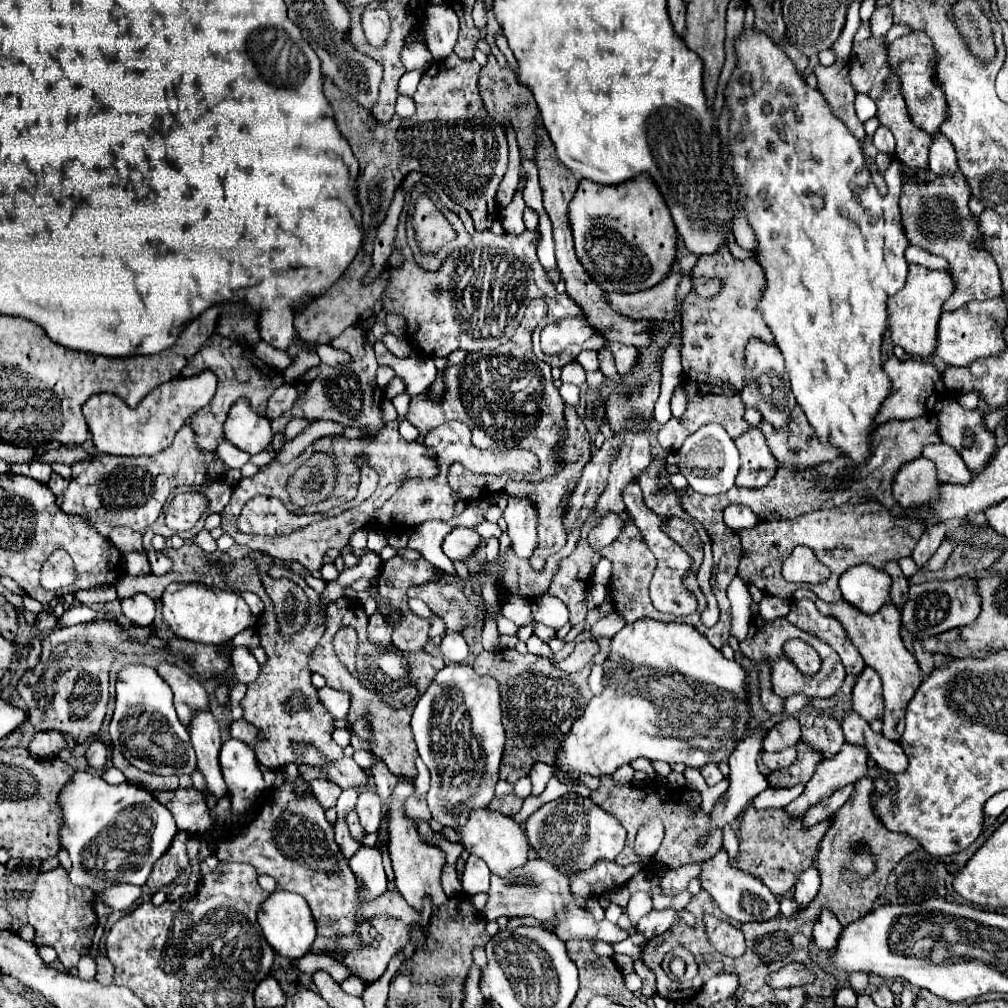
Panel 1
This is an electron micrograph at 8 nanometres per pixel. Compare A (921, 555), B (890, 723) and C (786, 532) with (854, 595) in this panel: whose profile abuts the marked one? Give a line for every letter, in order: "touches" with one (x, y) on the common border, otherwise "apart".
A: apart
B: touches (860, 609)
C: touches (852, 567)

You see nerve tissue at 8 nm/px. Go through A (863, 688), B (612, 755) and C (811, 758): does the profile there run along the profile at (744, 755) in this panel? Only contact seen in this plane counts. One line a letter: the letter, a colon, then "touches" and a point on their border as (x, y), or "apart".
A: apart
B: touches (736, 745)
C: touches (766, 778)

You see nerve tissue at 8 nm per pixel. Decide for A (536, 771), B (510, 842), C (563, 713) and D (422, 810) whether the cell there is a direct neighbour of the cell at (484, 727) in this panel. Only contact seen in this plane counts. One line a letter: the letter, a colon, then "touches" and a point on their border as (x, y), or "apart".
A: apart
B: touches (468, 813)
C: touches (501, 707)
D: touches (428, 808)

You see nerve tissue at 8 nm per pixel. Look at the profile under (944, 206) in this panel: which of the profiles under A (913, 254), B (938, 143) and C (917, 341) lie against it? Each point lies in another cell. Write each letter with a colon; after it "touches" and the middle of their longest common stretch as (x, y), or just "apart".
A: touches (931, 253)
B: touches (942, 173)
C: touches (952, 291)

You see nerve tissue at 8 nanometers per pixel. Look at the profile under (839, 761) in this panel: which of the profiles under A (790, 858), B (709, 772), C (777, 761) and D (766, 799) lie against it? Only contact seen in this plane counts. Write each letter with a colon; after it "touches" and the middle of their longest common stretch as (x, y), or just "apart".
A: touches (790, 816)
B: apart
C: apart
D: touches (795, 798)

